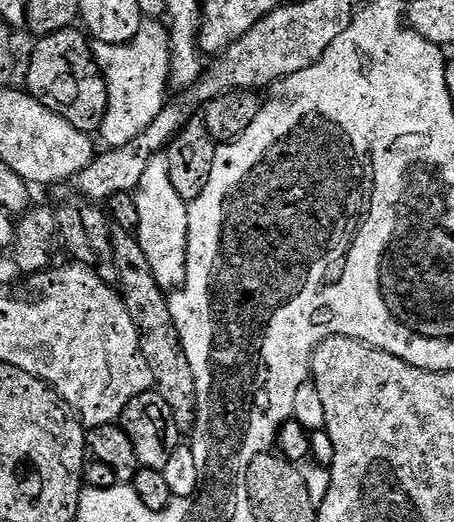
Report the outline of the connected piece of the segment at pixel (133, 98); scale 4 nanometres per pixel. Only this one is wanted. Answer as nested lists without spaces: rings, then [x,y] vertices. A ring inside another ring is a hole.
[[[147,19],[127,45],[94,46],[95,62],[99,64],[107,81],[107,114],[103,120],[101,138],[104,146],[116,149],[125,147],[153,119],[157,119],[164,104],[163,96],[169,93],[171,79],[171,38],[169,29],[162,20]]]

